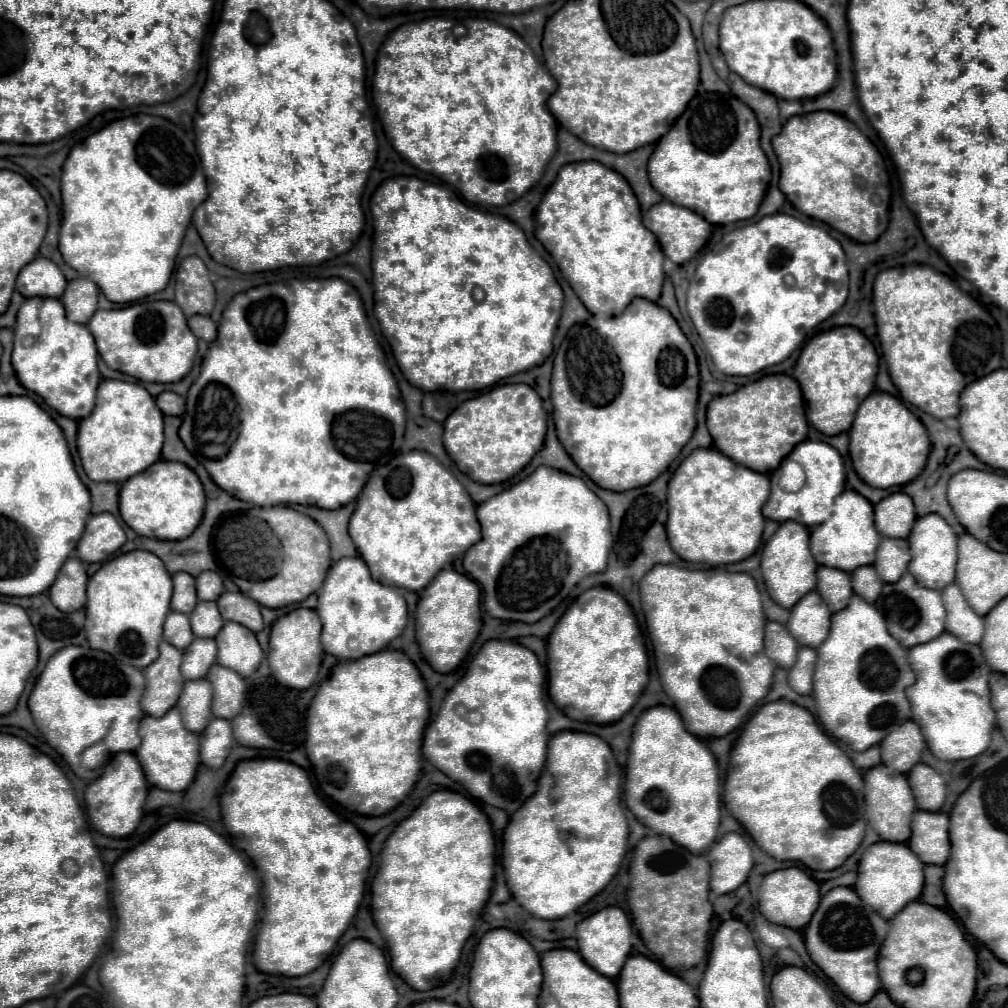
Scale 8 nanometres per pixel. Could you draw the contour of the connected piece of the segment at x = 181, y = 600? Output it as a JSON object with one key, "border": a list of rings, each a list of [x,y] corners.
{"border":[[[188,573],[174,575],[174,595],[172,595],[172,609],[180,613],[192,613],[196,607],[196,579]]]}

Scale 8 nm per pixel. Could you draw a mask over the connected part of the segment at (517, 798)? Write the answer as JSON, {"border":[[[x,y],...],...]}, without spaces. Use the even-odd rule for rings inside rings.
{"border":[[[486,641],[468,665],[466,675],[446,695],[436,719],[428,725],[422,745],[424,757],[450,779],[464,785],[472,797],[512,815],[536,791],[536,779],[540,777],[546,761],[546,745],[550,739],[546,731],[549,714],[542,701],[542,689],[544,673],[530,649],[514,641]],[[466,711],[478,713],[482,719],[472,723],[466,717]]]}

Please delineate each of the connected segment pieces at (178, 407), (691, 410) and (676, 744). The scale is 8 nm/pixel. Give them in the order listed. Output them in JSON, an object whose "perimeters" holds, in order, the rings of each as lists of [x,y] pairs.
{"perimeters":[[[[164,391],[158,395],[156,399],[156,405],[158,409],[164,413],[164,415],[176,415],[180,417],[184,413],[184,399],[172,391]]],[[[636,299],[628,305],[628,309],[618,315],[618,317],[590,317],[586,323],[574,325],[566,339],[562,341],[556,359],[554,359],[554,371],[552,371],[552,403],[554,403],[554,425],[556,425],[556,433],[560,443],[564,445],[566,453],[574,459],[574,463],[602,489],[610,489],[610,491],[628,491],[628,489],[636,489],[636,487],[644,487],[650,481],[654,481],[662,471],[668,469],[668,465],[680,455],[682,447],[690,441],[694,429],[696,429],[696,403],[698,403],[698,383],[700,383],[700,375],[698,375],[698,361],[696,361],[696,353],[690,345],[690,341],[686,339],[686,335],[682,333],[682,329],[678,327],[676,319],[660,305],[648,301],[648,299]]],[[[658,705],[640,715],[632,733],[624,783],[626,805],[640,823],[692,853],[704,853],[718,835],[721,783],[714,755],[684,729],[674,709]]]]}

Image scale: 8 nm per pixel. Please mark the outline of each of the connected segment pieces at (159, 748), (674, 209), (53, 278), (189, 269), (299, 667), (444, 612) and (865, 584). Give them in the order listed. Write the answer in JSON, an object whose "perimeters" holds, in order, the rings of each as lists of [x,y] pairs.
{"perimeters":[[[[170,709],[164,717],[144,717],[140,723],[140,737],[142,737],[142,745],[140,749],[136,749],[136,757],[144,769],[146,781],[152,787],[164,789],[164,791],[184,791],[194,775],[196,775],[196,767],[198,767],[198,735],[196,733],[188,733],[188,729],[184,729],[182,725],[182,717],[178,713],[178,709]]],[[[662,201],[662,203],[652,205],[644,213],[644,225],[648,229],[652,229],[652,233],[656,233],[664,255],[678,265],[690,261],[702,249],[702,245],[708,241],[708,237],[712,233],[712,225],[708,225],[708,221],[704,221],[698,213],[684,209],[680,205],[674,205],[670,201]]],[[[36,257],[20,271],[16,289],[24,297],[56,297],[58,299],[62,297],[66,289],[66,279],[54,261],[46,257]]],[[[196,255],[182,259],[176,271],[176,303],[184,309],[186,317],[210,315],[216,303],[214,285],[204,261]]],[[[294,609],[288,615],[280,617],[270,631],[270,649],[268,649],[268,665],[272,669],[274,679],[290,689],[308,689],[320,669],[322,663],[322,645],[320,645],[320,617],[312,609]]],[[[454,569],[440,571],[432,585],[420,593],[418,601],[418,631],[416,639],[424,659],[436,673],[450,673],[459,668],[469,654],[480,627],[480,587],[470,577],[456,573]]],[[[866,565],[866,567],[860,567],[856,569],[856,573],[852,573],[852,589],[856,595],[864,597],[864,601],[868,603],[874,603],[876,597],[880,595],[880,589],[882,589],[882,581],[878,577],[878,573]]]]}

